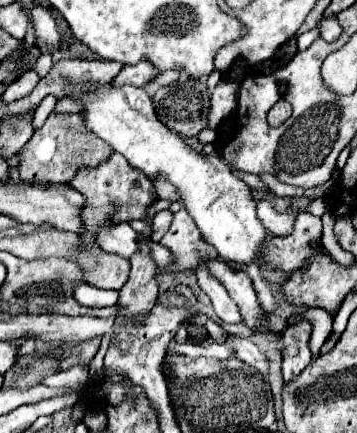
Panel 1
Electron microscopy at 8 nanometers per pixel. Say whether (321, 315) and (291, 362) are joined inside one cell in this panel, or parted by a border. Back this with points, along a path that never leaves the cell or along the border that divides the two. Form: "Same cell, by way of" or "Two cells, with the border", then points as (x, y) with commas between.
Two cells, with the border (287, 324), (288, 322), (300, 322), (300, 320), (310, 320), (313, 323), (312, 335), (309, 341), (309, 347), (313, 355)

